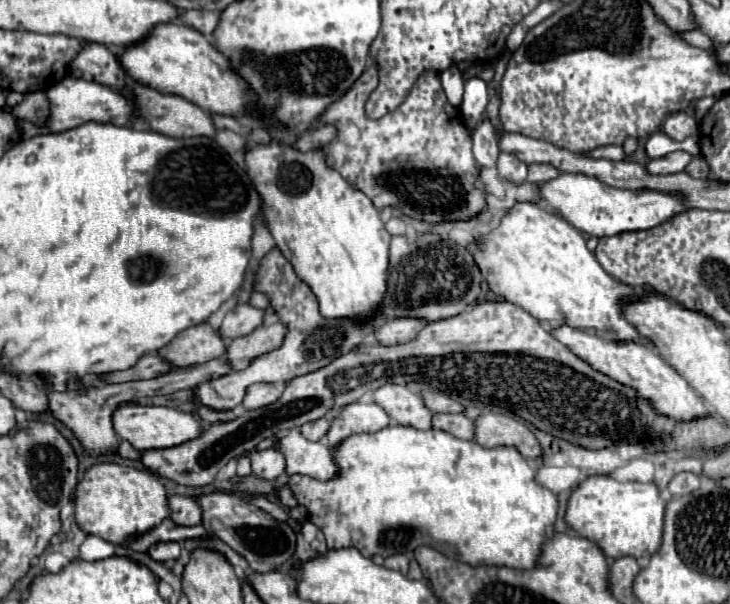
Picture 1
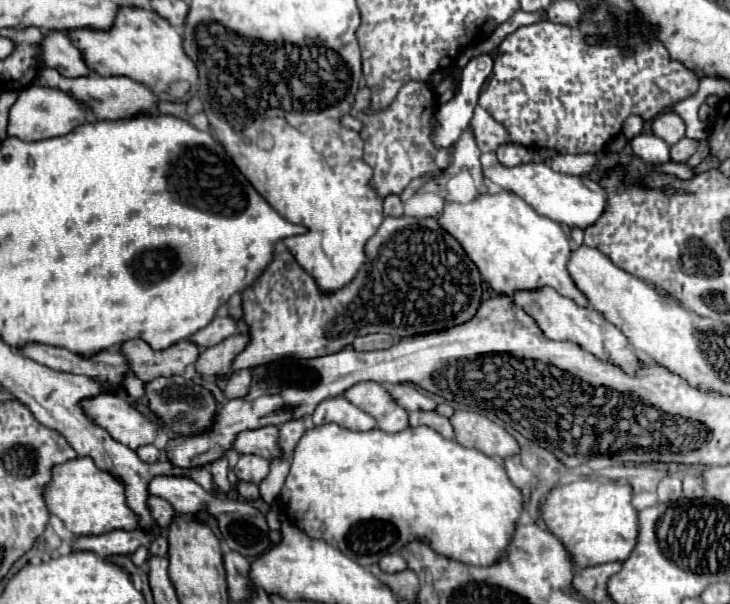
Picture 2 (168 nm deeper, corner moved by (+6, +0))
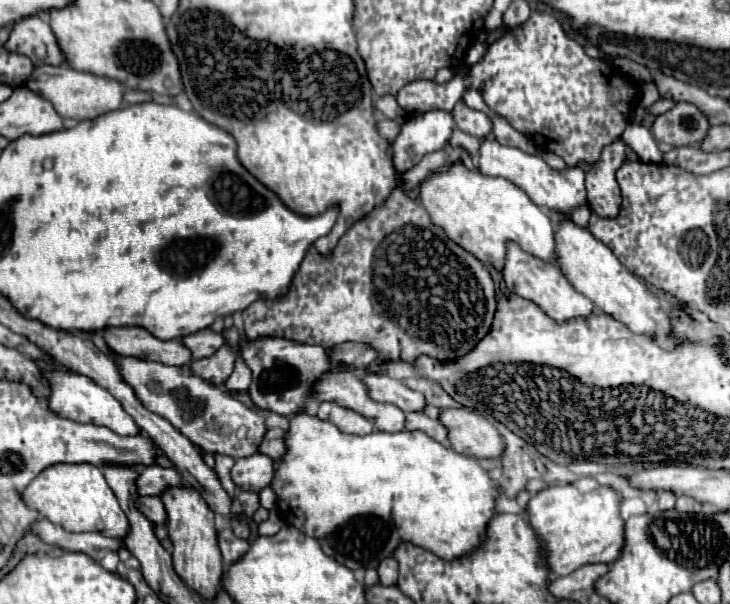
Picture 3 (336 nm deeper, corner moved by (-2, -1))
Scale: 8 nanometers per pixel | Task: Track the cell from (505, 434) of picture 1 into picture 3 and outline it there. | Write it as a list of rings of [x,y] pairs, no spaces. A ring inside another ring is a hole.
[[[467,408],[443,410],[439,420],[447,424],[449,446],[455,452],[475,458],[499,458],[505,452],[505,442],[497,428],[479,412]]]

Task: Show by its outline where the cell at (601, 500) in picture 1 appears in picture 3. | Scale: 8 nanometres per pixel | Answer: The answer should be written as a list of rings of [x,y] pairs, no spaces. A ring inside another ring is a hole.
[[[557,484],[537,492],[527,506],[531,526],[551,548],[551,572],[567,576],[585,564],[613,564],[625,546],[625,518],[621,516],[621,496],[609,486],[597,486],[581,494],[573,484]]]

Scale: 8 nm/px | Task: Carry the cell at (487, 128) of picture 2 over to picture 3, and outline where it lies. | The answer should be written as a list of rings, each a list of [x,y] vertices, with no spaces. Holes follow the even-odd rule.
[[[461,100],[455,104],[453,112],[455,112],[455,124],[457,124],[459,130],[463,130],[463,132],[467,132],[467,134],[471,134],[471,136],[475,136],[479,140],[491,138],[493,120],[487,114],[467,108]]]

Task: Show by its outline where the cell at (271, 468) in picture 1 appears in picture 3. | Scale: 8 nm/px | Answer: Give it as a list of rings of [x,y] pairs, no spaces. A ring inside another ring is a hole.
[[[253,454],[249,458],[239,458],[231,470],[233,482],[251,492],[261,492],[265,486],[273,482],[275,476],[275,464],[265,454]]]

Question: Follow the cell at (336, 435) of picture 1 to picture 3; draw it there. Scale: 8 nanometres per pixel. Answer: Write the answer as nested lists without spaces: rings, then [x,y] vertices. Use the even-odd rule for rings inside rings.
[[[321,402],[317,416],[321,420],[333,422],[345,434],[371,434],[375,430],[373,422],[369,422],[365,416],[335,402]]]

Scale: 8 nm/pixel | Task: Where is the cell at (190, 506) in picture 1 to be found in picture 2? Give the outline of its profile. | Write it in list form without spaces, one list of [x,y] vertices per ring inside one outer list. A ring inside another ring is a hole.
[[[151,495],[147,499],[147,507],[151,511],[151,517],[155,521],[155,527],[159,527],[159,531],[167,529],[169,523],[171,523],[171,519],[173,519],[173,515],[175,515],[175,509],[165,499],[159,499],[155,495]]]

